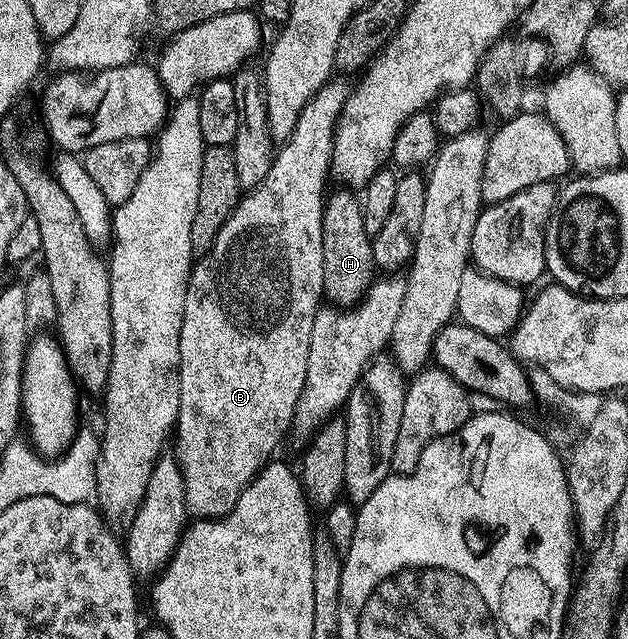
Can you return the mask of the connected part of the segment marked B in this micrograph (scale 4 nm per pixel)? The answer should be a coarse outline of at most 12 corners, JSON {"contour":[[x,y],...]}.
{"contour":[[332,78],[194,265],[174,455],[192,517],[292,427],[323,295]]}

